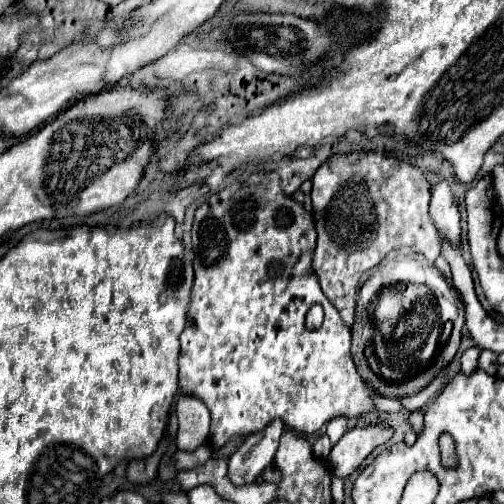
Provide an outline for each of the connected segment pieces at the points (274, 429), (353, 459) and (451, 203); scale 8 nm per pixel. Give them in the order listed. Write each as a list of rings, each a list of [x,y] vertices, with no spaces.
[[[272,422],[272,426],[266,426],[262,430],[260,442],[254,448],[250,448],[250,452],[244,458],[238,454],[232,458],[232,464],[236,460],[236,466],[234,466],[236,470],[228,470],[228,478],[234,486],[244,486],[258,480],[262,470],[274,460],[282,432],[284,432],[284,424]]]
[[[386,424],[352,428],[334,444],[334,448],[328,456],[330,470],[340,478],[350,476],[374,448],[378,448],[380,444],[386,444],[390,440],[392,432],[394,430]]]
[[[440,180],[436,186],[432,186],[430,216],[440,236],[448,238],[450,242],[460,244],[460,212],[456,206],[452,188],[446,180]]]

